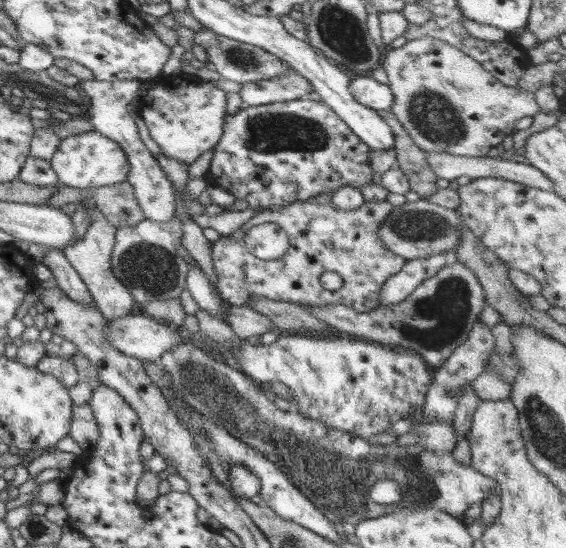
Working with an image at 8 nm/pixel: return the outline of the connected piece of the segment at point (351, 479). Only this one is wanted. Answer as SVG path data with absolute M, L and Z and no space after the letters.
M187 340L168 349L158 362L170 375L184 403L276 463L293 486L301 491L301 494L305 495L331 524L357 525L363 520L379 518L393 512L393 507L381 506L368 497L373 484L381 479L389 479L399 486L405 508L417 510L435 508L439 512L446 512L456 518L463 518L466 510L474 504L483 503L487 497L501 497L499 482L491 480L470 466L465 467L460 464L453 458L452 452L432 452L420 448L417 444L400 446L397 442L386 445L371 444L360 436L353 437L346 431L305 418L297 411L282 410L267 398L261 385L249 374L238 369L230 361L221 361L212 357Z

